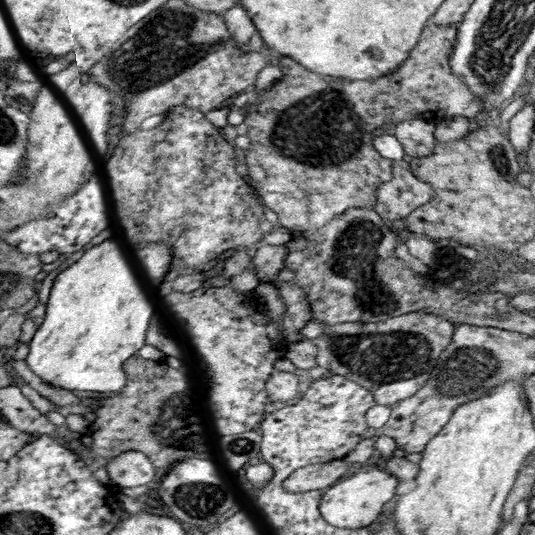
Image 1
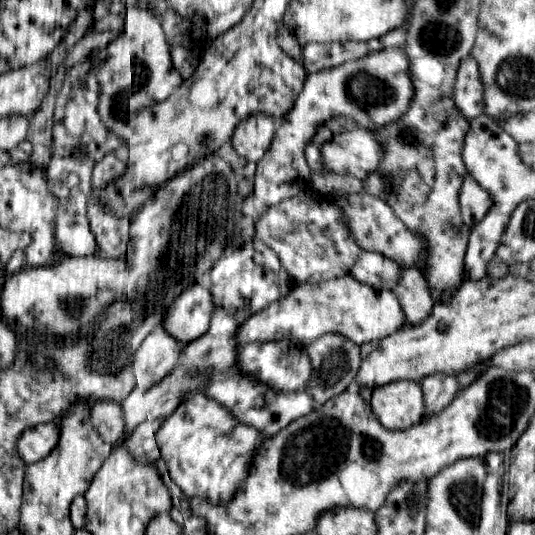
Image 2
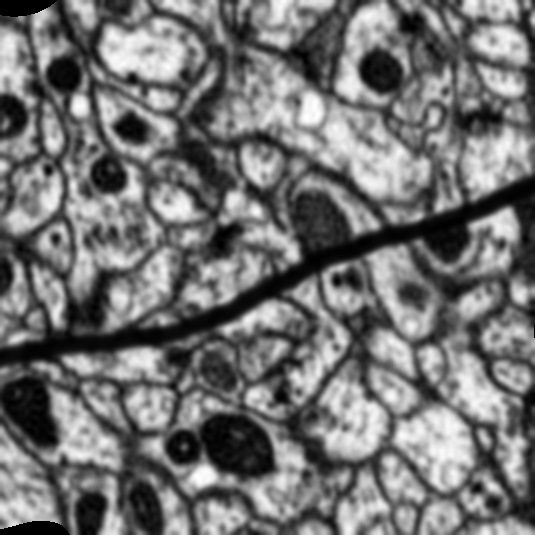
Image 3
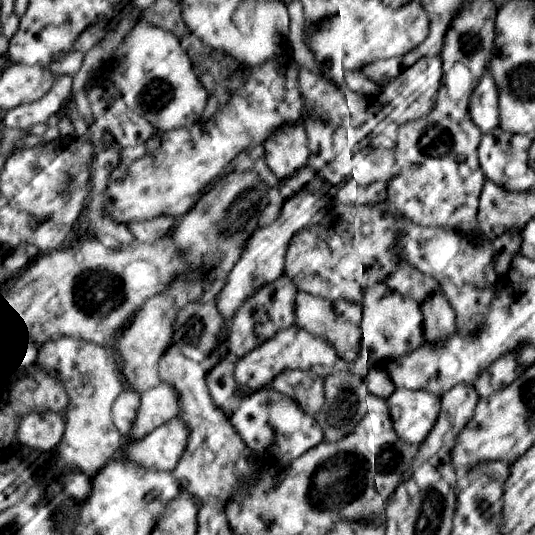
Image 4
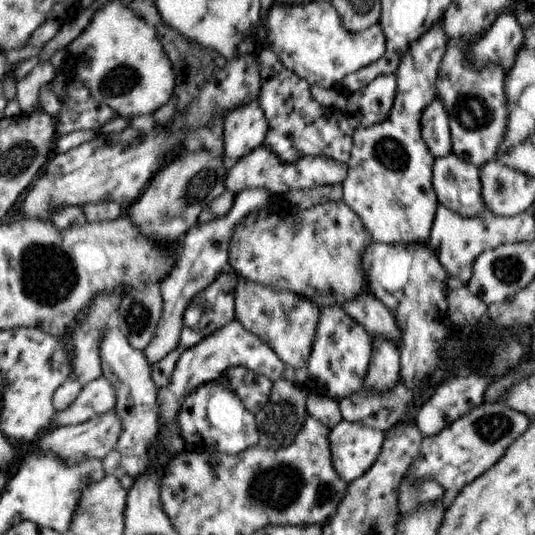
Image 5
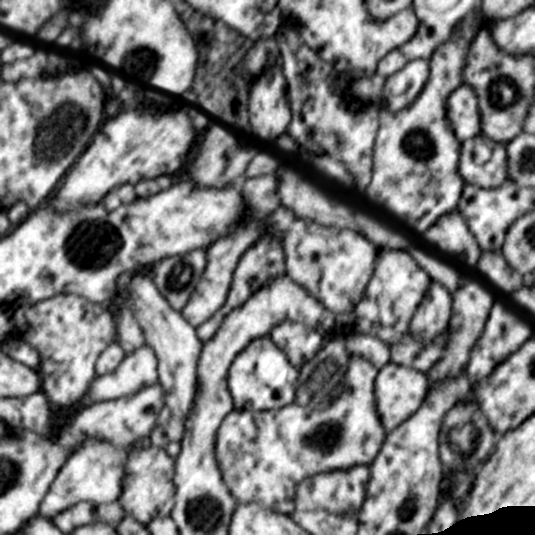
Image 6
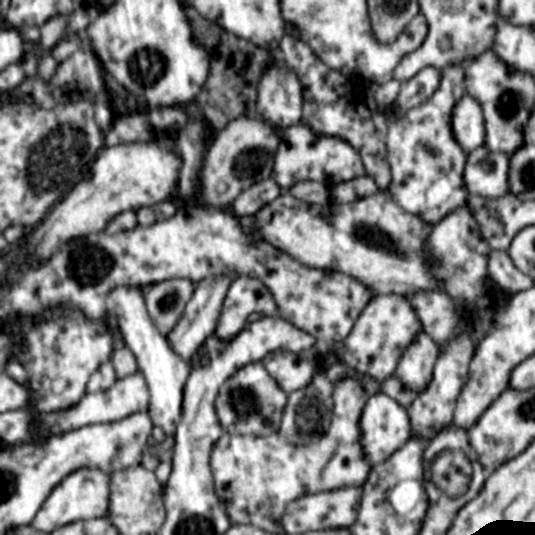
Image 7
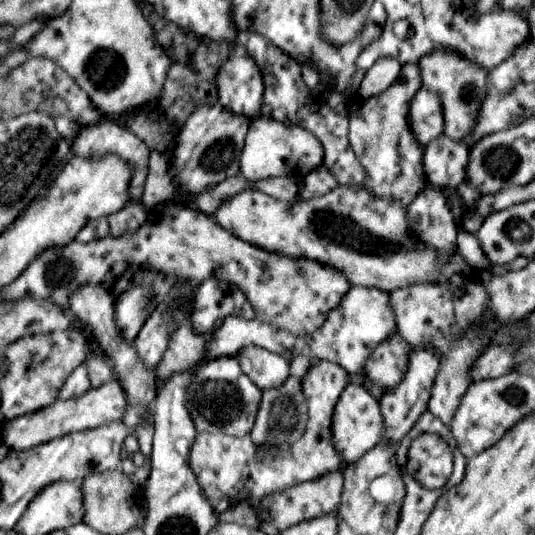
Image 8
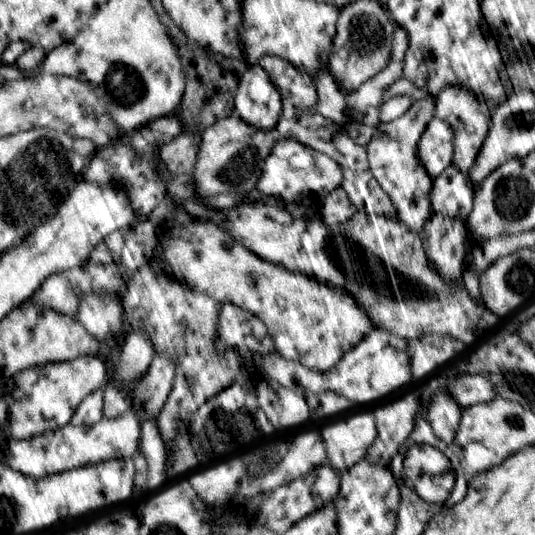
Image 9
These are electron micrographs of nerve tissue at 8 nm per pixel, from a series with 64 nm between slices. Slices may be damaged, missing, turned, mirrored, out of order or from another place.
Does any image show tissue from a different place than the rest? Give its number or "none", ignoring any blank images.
1

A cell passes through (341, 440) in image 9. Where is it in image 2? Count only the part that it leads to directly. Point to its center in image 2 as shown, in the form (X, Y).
(397, 406)

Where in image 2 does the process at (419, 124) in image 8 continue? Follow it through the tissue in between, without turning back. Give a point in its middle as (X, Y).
(468, 99)

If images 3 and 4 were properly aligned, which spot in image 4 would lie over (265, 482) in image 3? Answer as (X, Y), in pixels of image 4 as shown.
(314, 523)

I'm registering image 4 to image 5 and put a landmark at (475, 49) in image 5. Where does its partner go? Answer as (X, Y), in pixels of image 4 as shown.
(524, 24)

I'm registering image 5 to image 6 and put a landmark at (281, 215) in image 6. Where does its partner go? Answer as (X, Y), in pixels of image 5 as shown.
(228, 268)

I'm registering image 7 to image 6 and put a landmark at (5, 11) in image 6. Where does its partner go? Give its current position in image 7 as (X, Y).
(19, 4)

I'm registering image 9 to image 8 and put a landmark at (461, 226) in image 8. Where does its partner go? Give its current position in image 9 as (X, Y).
(469, 268)

